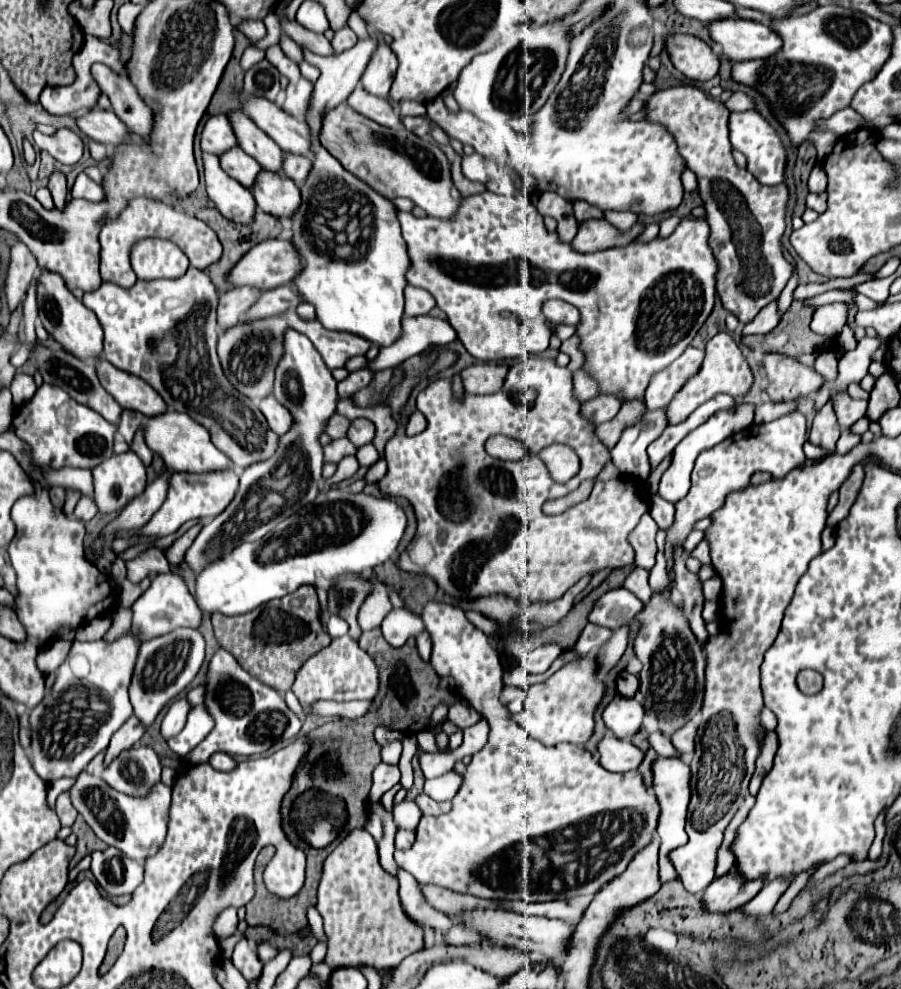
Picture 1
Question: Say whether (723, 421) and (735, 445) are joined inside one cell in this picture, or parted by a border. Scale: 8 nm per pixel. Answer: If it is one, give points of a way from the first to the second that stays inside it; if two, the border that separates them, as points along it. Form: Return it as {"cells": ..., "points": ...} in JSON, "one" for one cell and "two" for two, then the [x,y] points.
{"cells":"two","points":[[679,502],[690,491],[691,473],[696,458],[704,450],[713,448],[716,444],[730,438],[731,435],[746,430],[752,424]]}

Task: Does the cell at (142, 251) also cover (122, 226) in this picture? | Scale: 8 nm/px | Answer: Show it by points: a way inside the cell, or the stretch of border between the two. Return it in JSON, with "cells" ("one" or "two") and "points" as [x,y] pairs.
{"cells":"two","points":[[137,279],[129,261],[129,254],[132,252],[135,243],[147,237],[158,237],[172,241],[186,254],[189,265]]}

